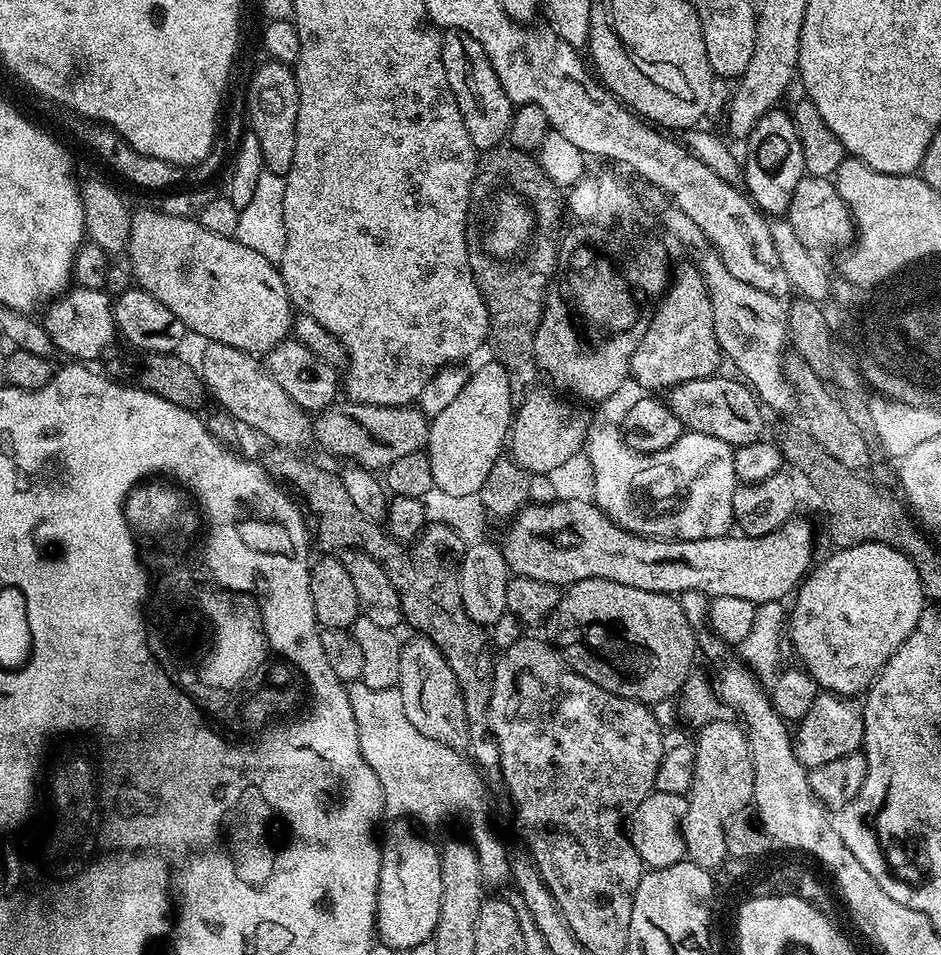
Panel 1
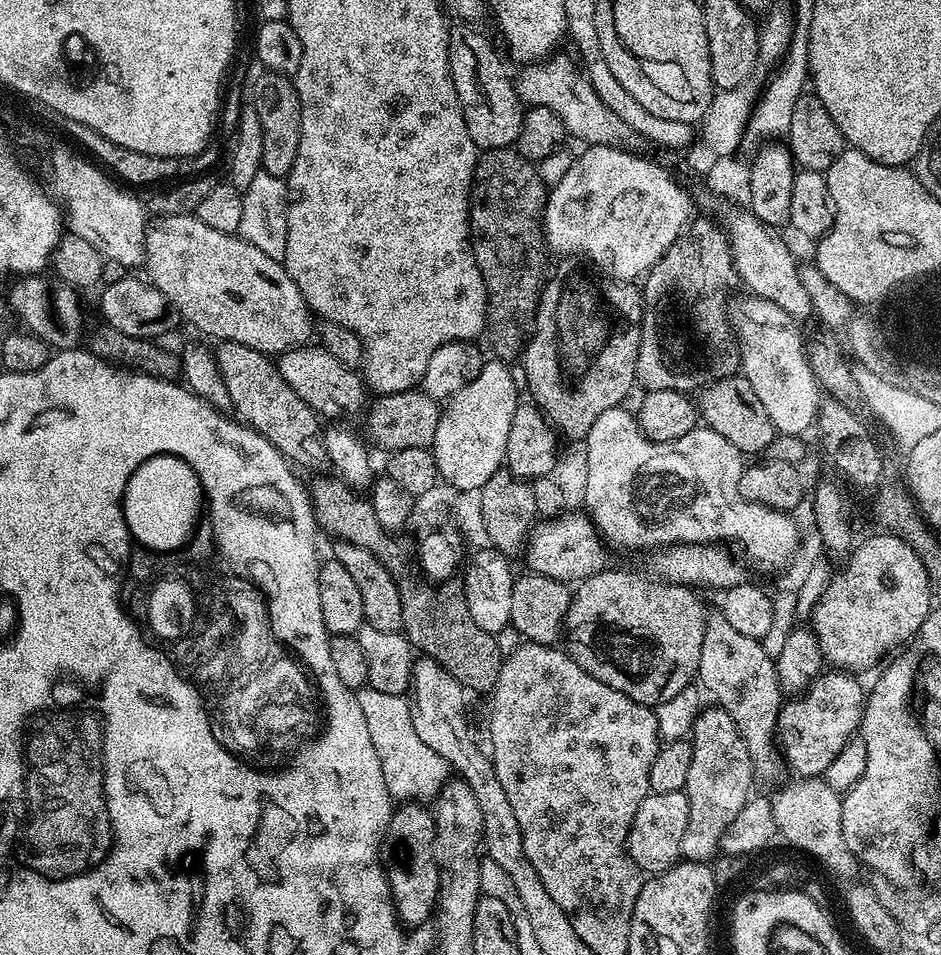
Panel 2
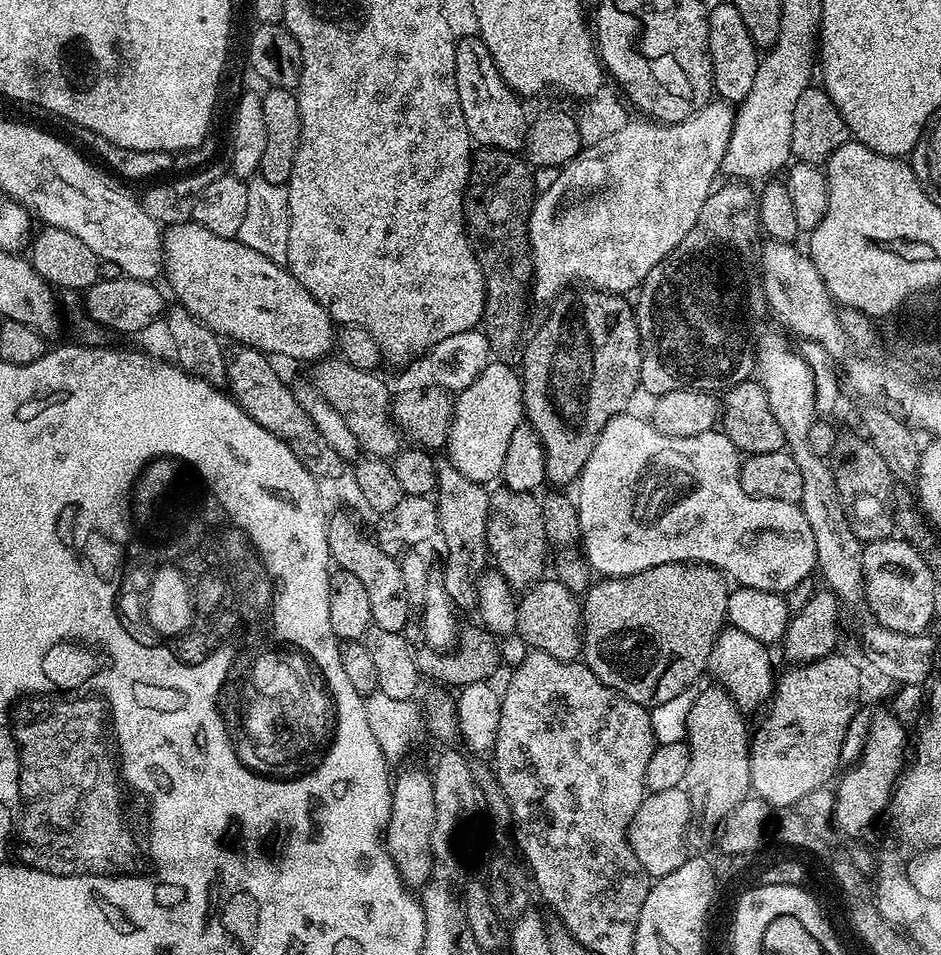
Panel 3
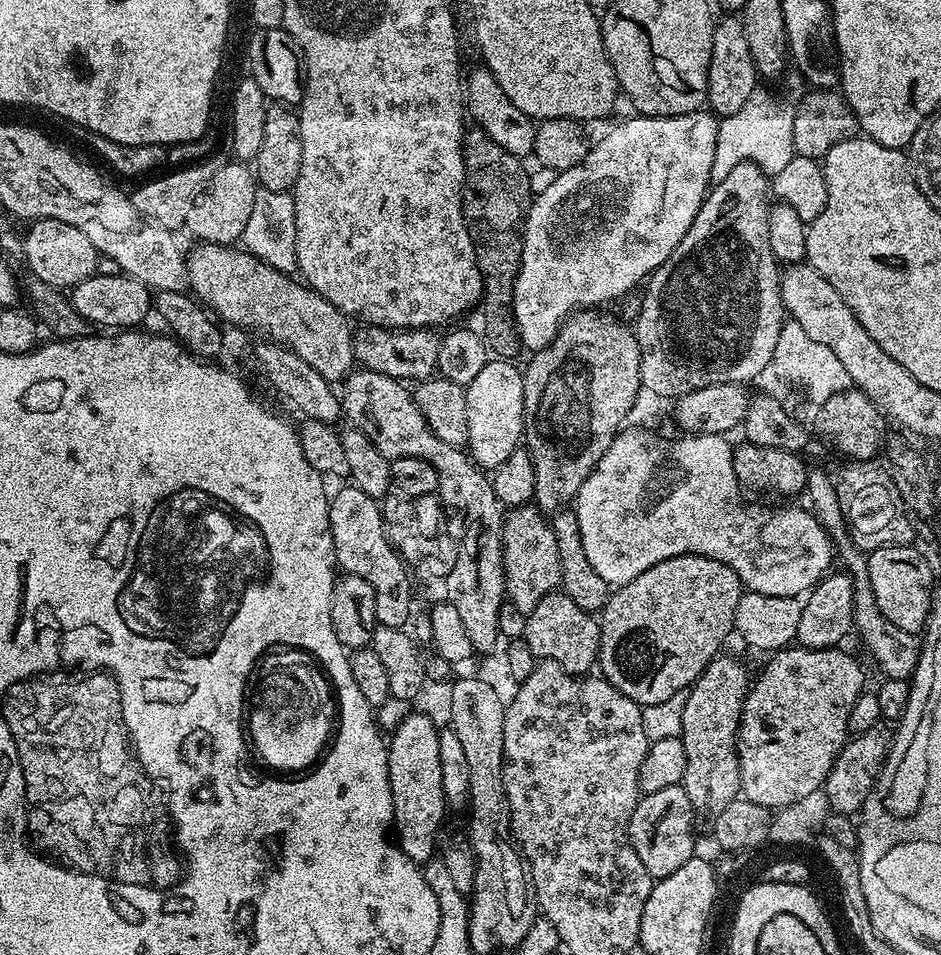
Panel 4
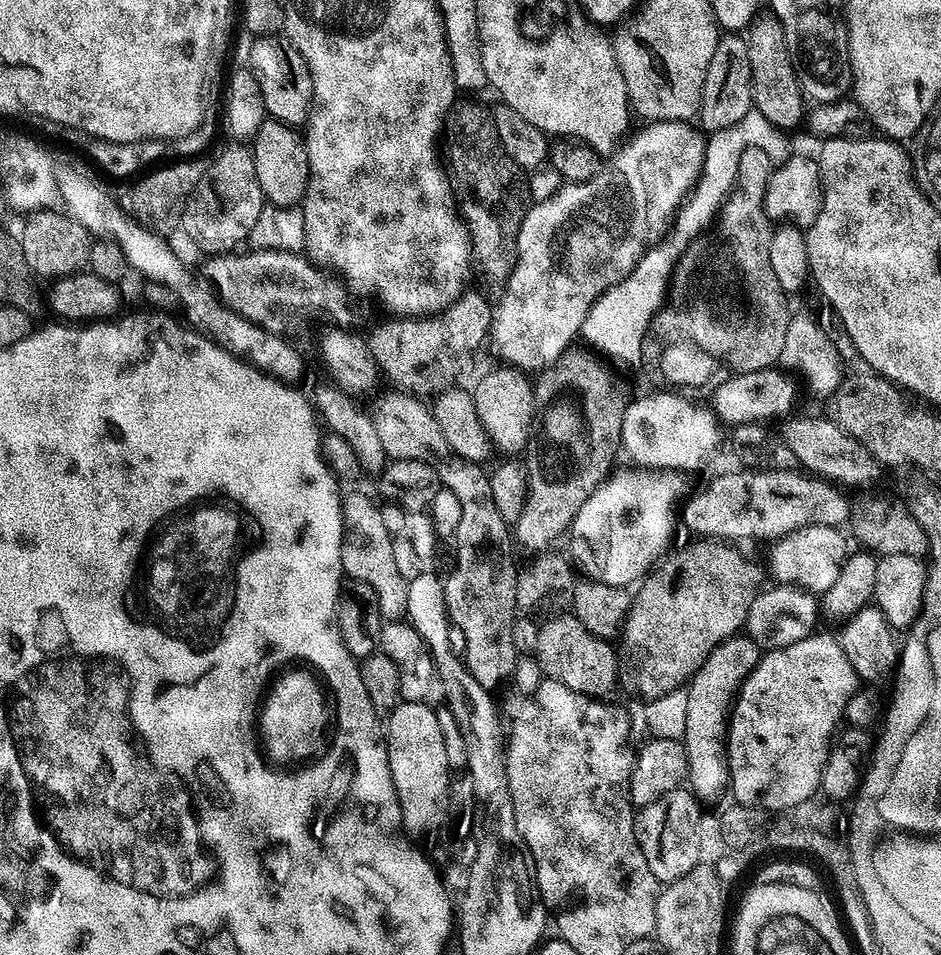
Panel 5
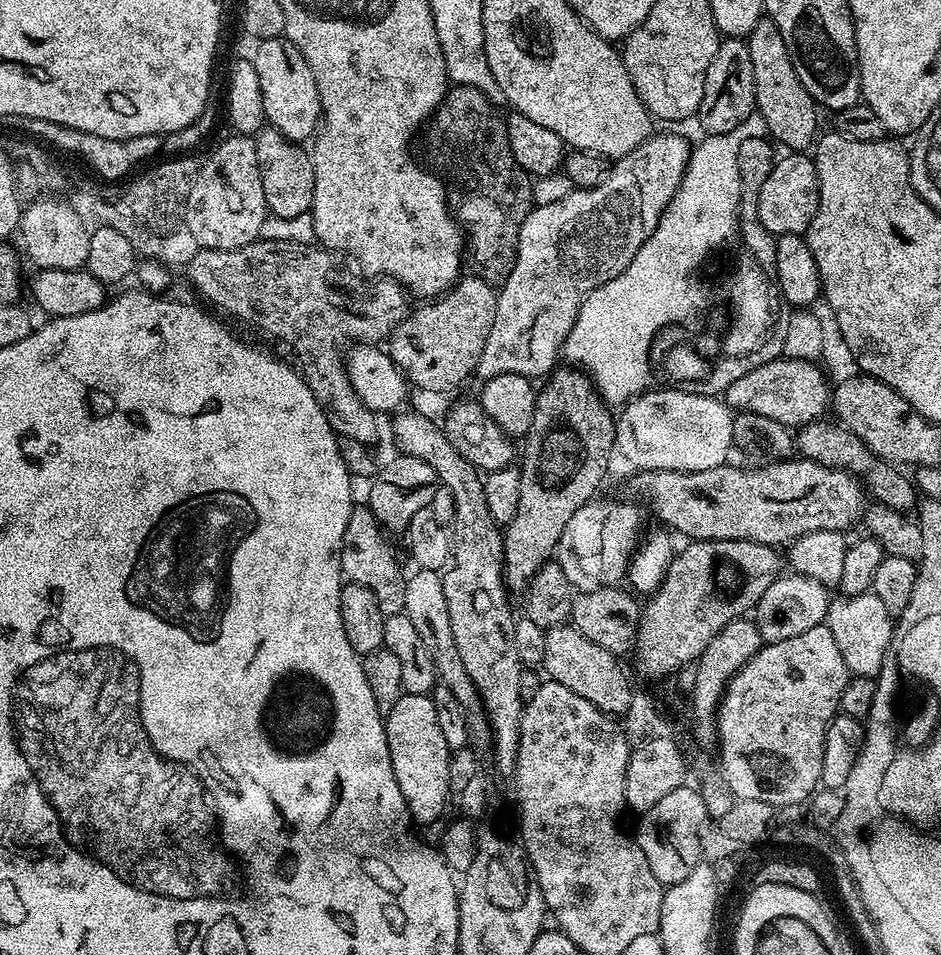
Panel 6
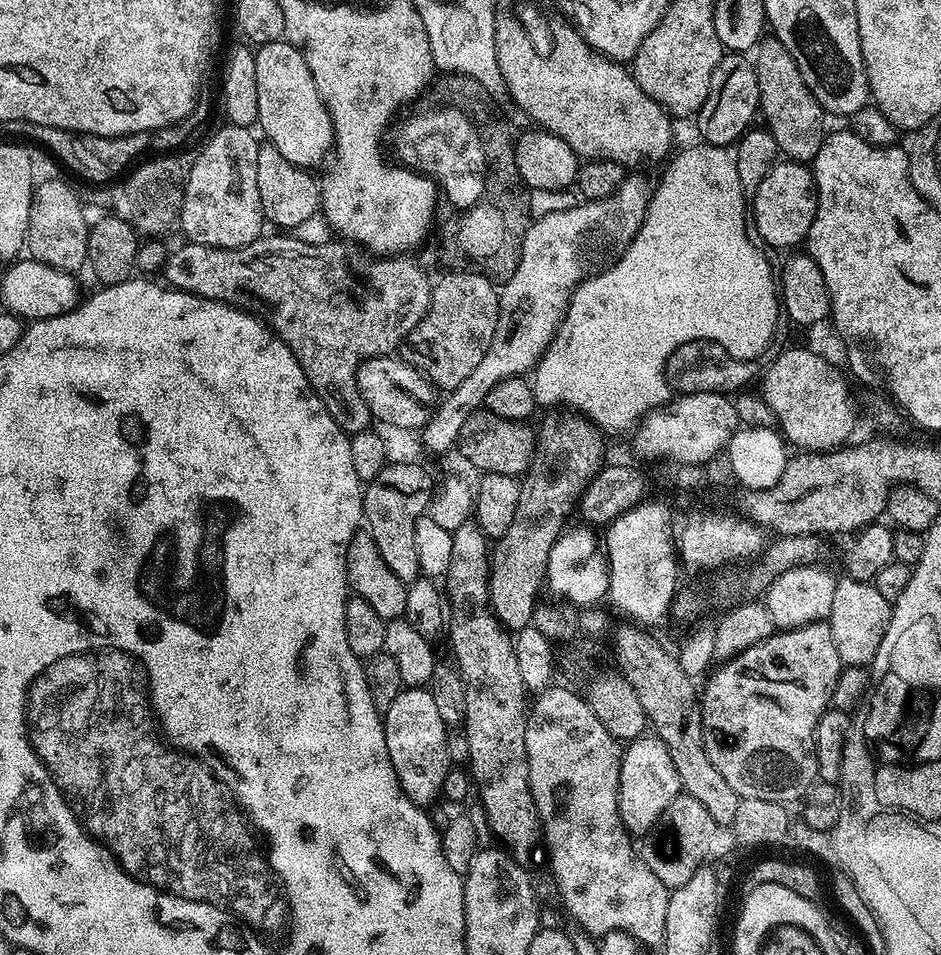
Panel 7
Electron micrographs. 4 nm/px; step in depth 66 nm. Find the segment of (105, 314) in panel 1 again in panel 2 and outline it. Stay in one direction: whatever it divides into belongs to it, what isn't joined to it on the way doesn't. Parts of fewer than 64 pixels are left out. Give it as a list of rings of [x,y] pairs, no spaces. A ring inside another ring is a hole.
[[[37,274],[13,279],[6,292],[7,307],[12,312],[16,311],[18,319],[24,320],[23,327],[27,331],[51,344],[53,349],[75,348],[86,336],[84,308],[80,305],[81,293],[71,284],[65,284],[63,280],[49,276]]]

